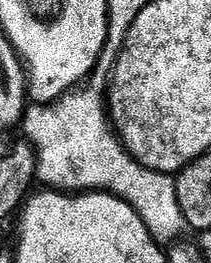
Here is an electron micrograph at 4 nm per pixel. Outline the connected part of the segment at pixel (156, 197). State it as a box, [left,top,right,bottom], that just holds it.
[21,28,188,246]

